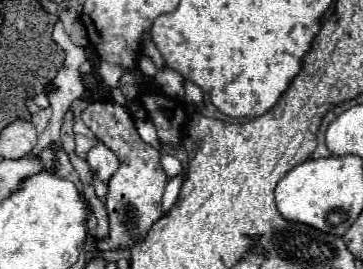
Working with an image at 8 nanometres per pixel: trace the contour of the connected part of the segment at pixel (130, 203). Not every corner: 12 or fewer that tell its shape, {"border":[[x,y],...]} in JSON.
{"border":[[117,103],[83,123],[121,161],[107,181],[99,251],[143,241],[163,215],[167,175]]}

